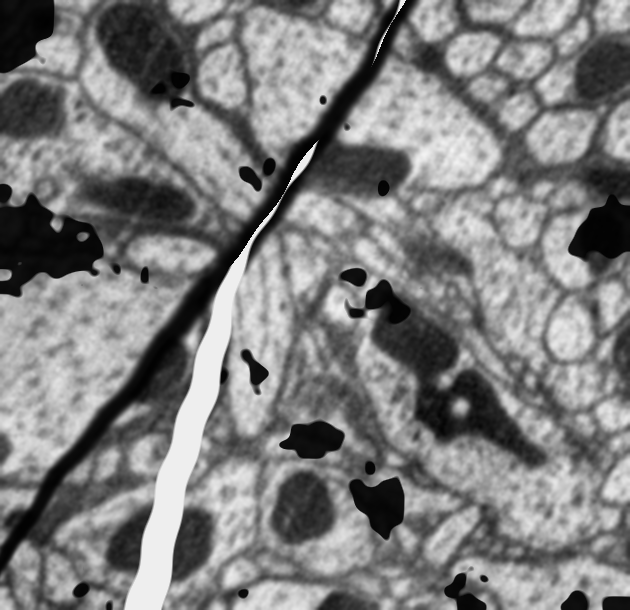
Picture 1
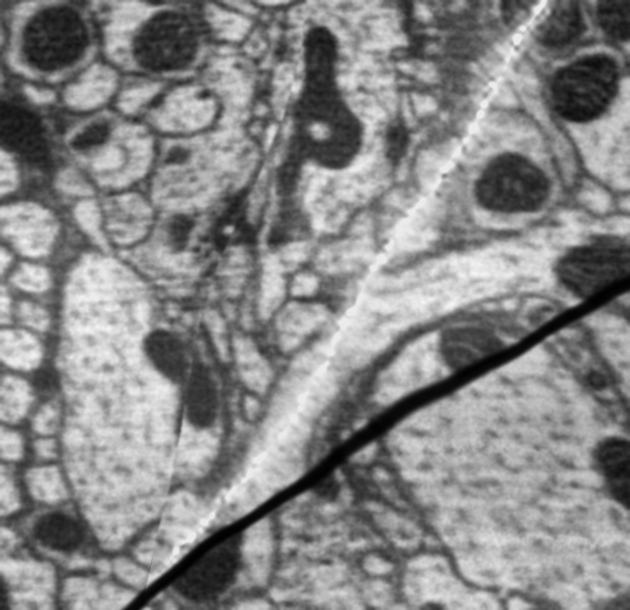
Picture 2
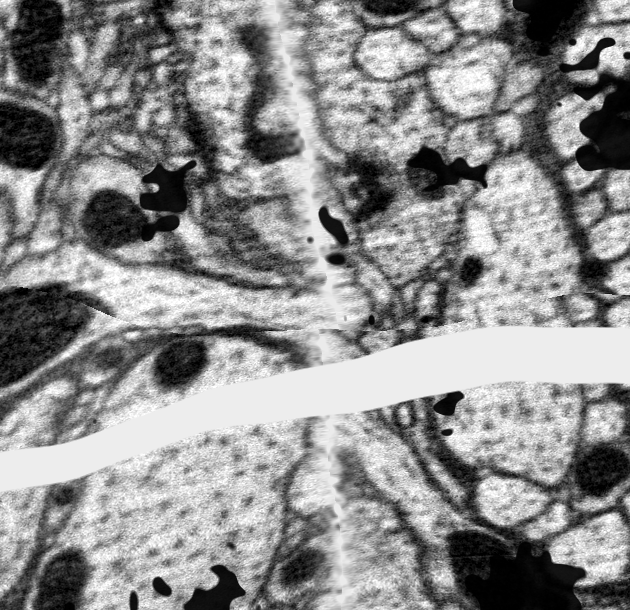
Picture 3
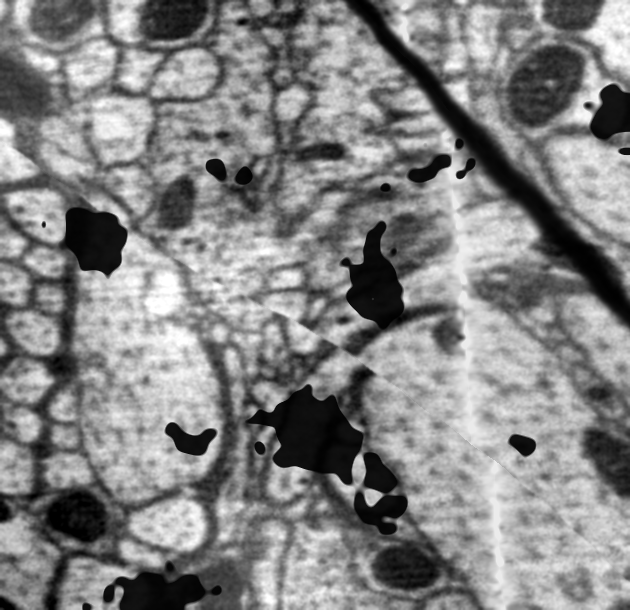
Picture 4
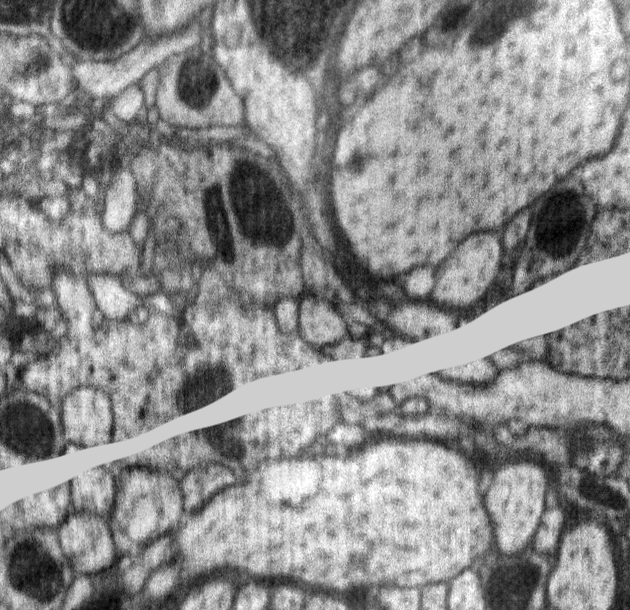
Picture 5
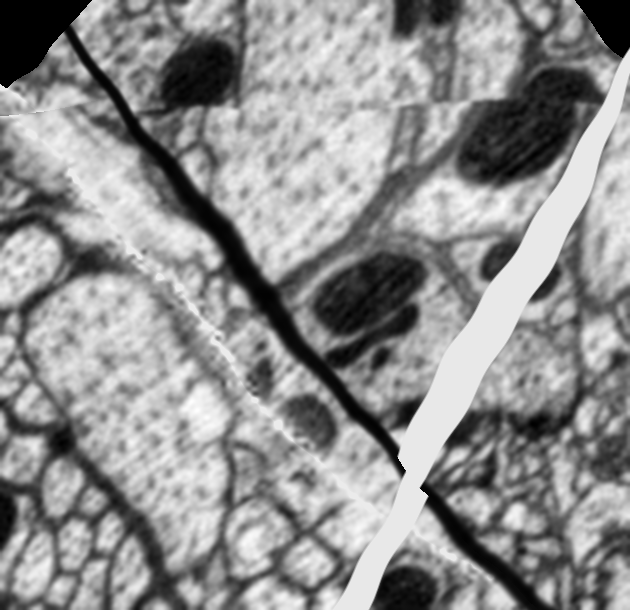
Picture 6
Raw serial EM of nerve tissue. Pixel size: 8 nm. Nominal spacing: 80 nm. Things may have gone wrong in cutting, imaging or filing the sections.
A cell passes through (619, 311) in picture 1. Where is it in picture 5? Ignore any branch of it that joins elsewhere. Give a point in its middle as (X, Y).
(91, 487)

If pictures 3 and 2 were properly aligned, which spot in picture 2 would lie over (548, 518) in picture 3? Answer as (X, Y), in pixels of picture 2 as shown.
(127, 570)

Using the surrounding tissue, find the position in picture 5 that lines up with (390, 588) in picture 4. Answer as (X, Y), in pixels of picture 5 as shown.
(577, 237)

